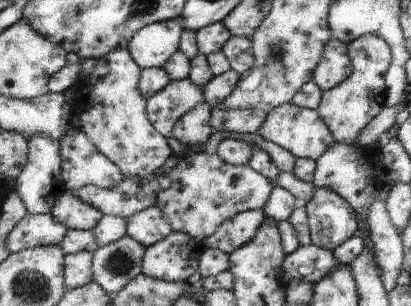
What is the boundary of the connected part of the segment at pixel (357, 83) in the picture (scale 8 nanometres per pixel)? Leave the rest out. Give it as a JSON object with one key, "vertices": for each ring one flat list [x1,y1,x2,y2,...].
{"vertices":[[376,34,359,36,348,46,353,74,340,86,323,91,316,112,324,118,336,142,353,145,358,144,361,132,385,106,384,74,391,61,391,50,386,40]]}

